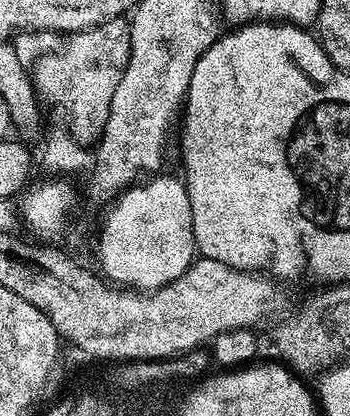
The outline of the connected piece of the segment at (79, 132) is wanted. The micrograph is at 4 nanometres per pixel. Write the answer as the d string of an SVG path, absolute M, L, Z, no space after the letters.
M119 18L87 32L71 33L59 51L40 56L34 64L34 88L39 99L57 104L72 119L71 133L80 145L95 145L104 133L110 98L114 98L114 89L122 82L130 58L128 25L127 19Z

